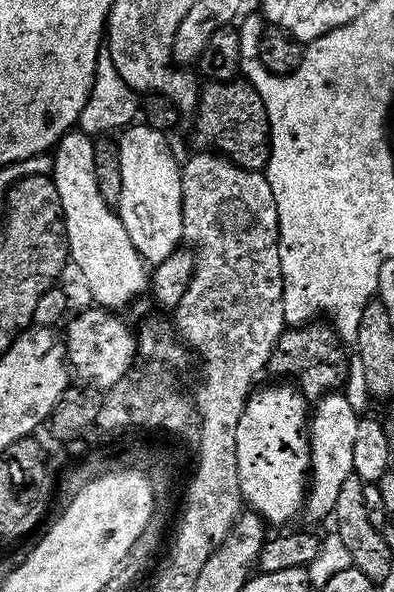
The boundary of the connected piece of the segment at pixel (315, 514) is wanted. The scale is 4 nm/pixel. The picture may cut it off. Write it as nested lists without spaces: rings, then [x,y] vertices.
[[[331,391],[318,402],[319,410],[314,410],[313,420],[309,425],[309,440],[311,443],[311,471],[309,474],[309,492],[305,506],[306,516],[315,521],[323,521],[334,514],[337,501],[340,498],[341,487],[345,479],[355,472],[353,463],[353,443],[357,443],[357,431],[361,420],[360,414],[355,414],[351,401],[342,397],[342,392]]]

